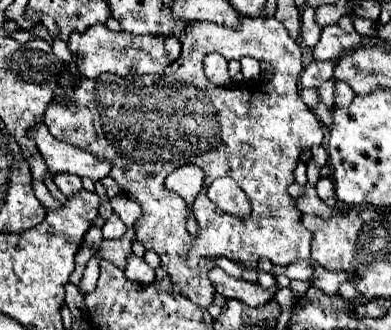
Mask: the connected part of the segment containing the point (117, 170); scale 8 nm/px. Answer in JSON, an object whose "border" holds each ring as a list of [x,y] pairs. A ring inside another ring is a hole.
{"border":[[[244,18],[242,20],[242,26],[240,30],[232,30],[224,24],[214,24],[214,22],[194,22],[184,34],[182,34],[182,54],[180,58],[170,64],[162,74],[146,74],[142,78],[118,78],[118,74],[102,74],[100,78],[96,80],[88,80],[88,78],[82,78],[78,80],[76,84],[76,74],[68,74],[66,76],[66,82],[60,82],[58,88],[56,88],[56,96],[54,100],[50,102],[46,114],[44,114],[44,124],[48,124],[48,130],[52,136],[56,136],[58,140],[64,140],[68,144],[74,144],[74,146],[80,146],[82,150],[90,152],[90,154],[98,154],[100,158],[106,158],[110,160],[114,166],[112,166],[112,172],[110,176],[118,182],[118,186],[122,188],[122,192],[128,196],[128,198],[134,198],[134,200],[140,200],[142,204],[142,216],[140,220],[136,222],[136,240],[140,240],[144,244],[144,248],[150,248],[154,250],[158,256],[160,256],[160,264],[168,270],[174,286],[178,286],[178,290],[182,290],[182,294],[186,298],[190,298],[194,304],[198,304],[200,308],[208,308],[212,302],[214,302],[214,286],[210,286],[210,280],[208,280],[208,272],[216,266],[216,258],[218,256],[226,256],[234,262],[242,262],[244,266],[248,268],[256,268],[258,266],[258,260],[260,258],[268,258],[274,266],[288,266],[296,260],[312,260],[312,254],[310,254],[310,240],[312,240],[312,234],[300,224],[300,212],[296,210],[294,206],[294,198],[288,194],[288,186],[294,182],[294,168],[300,160],[300,152],[304,146],[316,146],[322,142],[324,138],[324,132],[322,132],[322,126],[320,122],[316,120],[314,112],[300,100],[298,96],[298,78],[300,78],[300,72],[302,72],[302,52],[300,52],[300,46],[290,38],[290,34],[284,30],[282,22],[278,22],[276,18]],[[210,52],[218,52],[222,54],[224,58],[234,58],[234,60],[240,60],[242,56],[252,56],[256,58],[258,62],[268,62],[272,66],[272,74],[270,76],[262,76],[262,82],[246,82],[246,86],[228,86],[228,88],[220,88],[220,86],[214,86],[206,74],[204,74],[204,56],[210,54]],[[184,164],[196,164],[204,170],[206,178],[204,178],[204,190],[200,190],[200,194],[196,196],[194,204],[192,206],[186,206],[184,198],[180,198],[176,192],[168,190],[164,186],[164,180],[168,174],[172,174],[176,168],[184,166]],[[222,176],[230,176],[234,178],[240,186],[258,186],[256,190],[256,202],[250,202],[252,210],[248,216],[240,218],[240,216],[232,216],[232,214],[226,214],[224,210],[218,210],[218,206],[214,206],[214,202],[210,202],[210,198],[206,196],[206,186],[212,184],[216,178],[222,178]],[[188,216],[194,216],[194,220],[198,222],[198,236],[192,236],[188,230],[186,230],[186,220]]]}

